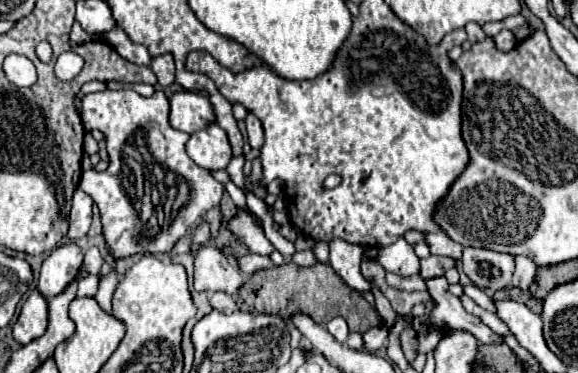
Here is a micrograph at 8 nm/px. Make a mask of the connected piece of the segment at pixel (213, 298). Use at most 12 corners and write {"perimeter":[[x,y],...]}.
{"perimeter":[[227,293],[209,295],[213,309],[229,315],[237,309],[235,299]]}

